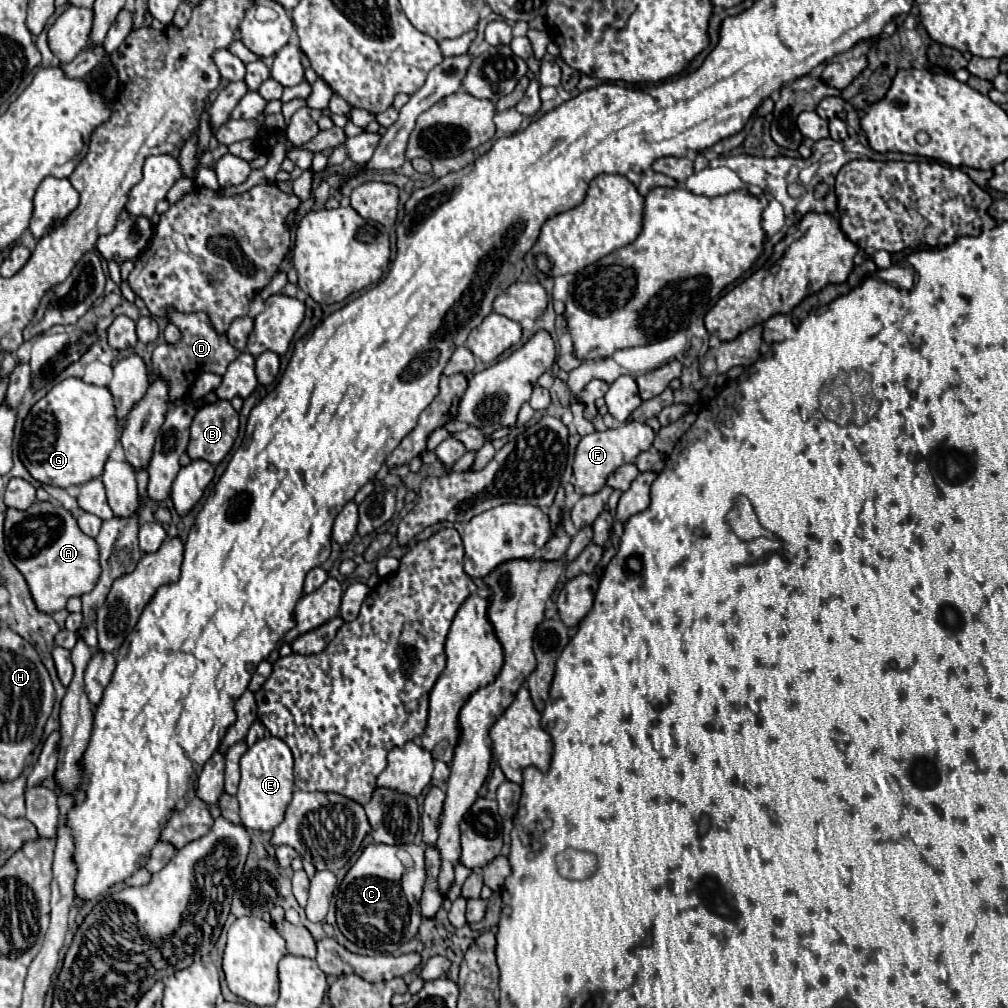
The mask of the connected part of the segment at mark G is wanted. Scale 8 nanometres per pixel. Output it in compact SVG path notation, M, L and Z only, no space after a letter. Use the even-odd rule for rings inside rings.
M67 378L53 386L49 394L41 398L27 414L23 422L19 456L37 482L69 488L73 484L81 486L93 478L99 478L117 440L119 430L111 392L79 378Z

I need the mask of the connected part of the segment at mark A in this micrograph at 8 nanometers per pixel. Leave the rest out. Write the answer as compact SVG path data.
M35 502L27 512L7 510L5 518L5 550L15 568L25 576L35 606L43 614L65 608L73 596L91 592L99 578L99 554L93 538L85 536L77 520L53 502Z

